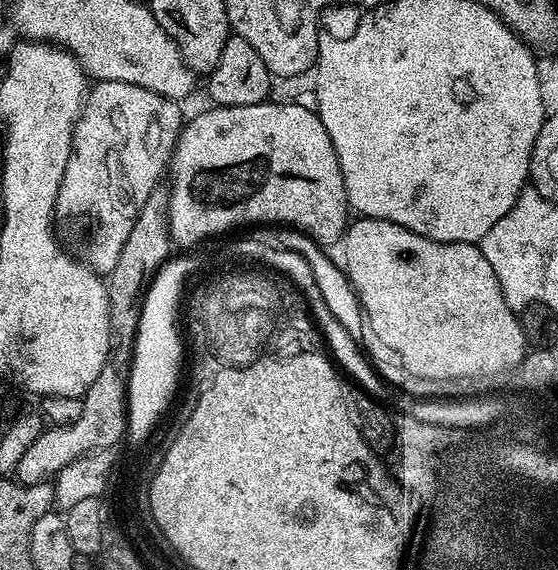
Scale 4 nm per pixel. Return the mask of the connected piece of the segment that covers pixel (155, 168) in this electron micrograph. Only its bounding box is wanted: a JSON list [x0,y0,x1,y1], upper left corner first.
[53,80,185,274]

